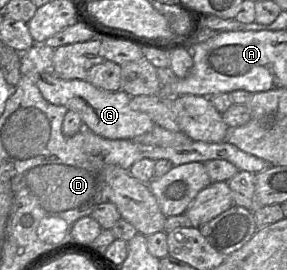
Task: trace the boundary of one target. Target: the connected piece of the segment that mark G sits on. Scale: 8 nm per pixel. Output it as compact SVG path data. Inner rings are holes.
M43 72L38 76L37 86L48 102L78 112L85 128L106 139L134 139L149 132L155 125L150 116L130 106L131 97L123 90L104 91L87 80L63 80L49 72Z

